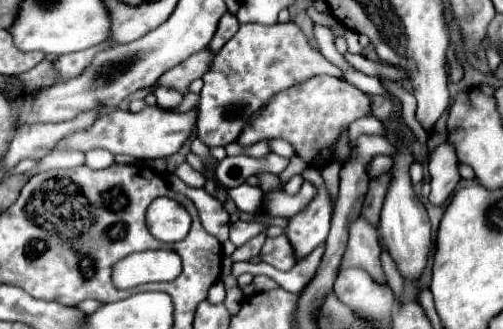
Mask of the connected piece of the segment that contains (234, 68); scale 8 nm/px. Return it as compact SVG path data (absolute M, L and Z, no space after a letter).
M243 24L237 34L217 52L213 66L203 76L203 90L199 100L197 138L209 148L227 146L237 140L247 118L257 112L275 92L295 86L311 76L329 74L343 78L341 70L333 66L321 52L313 50L297 24Z

